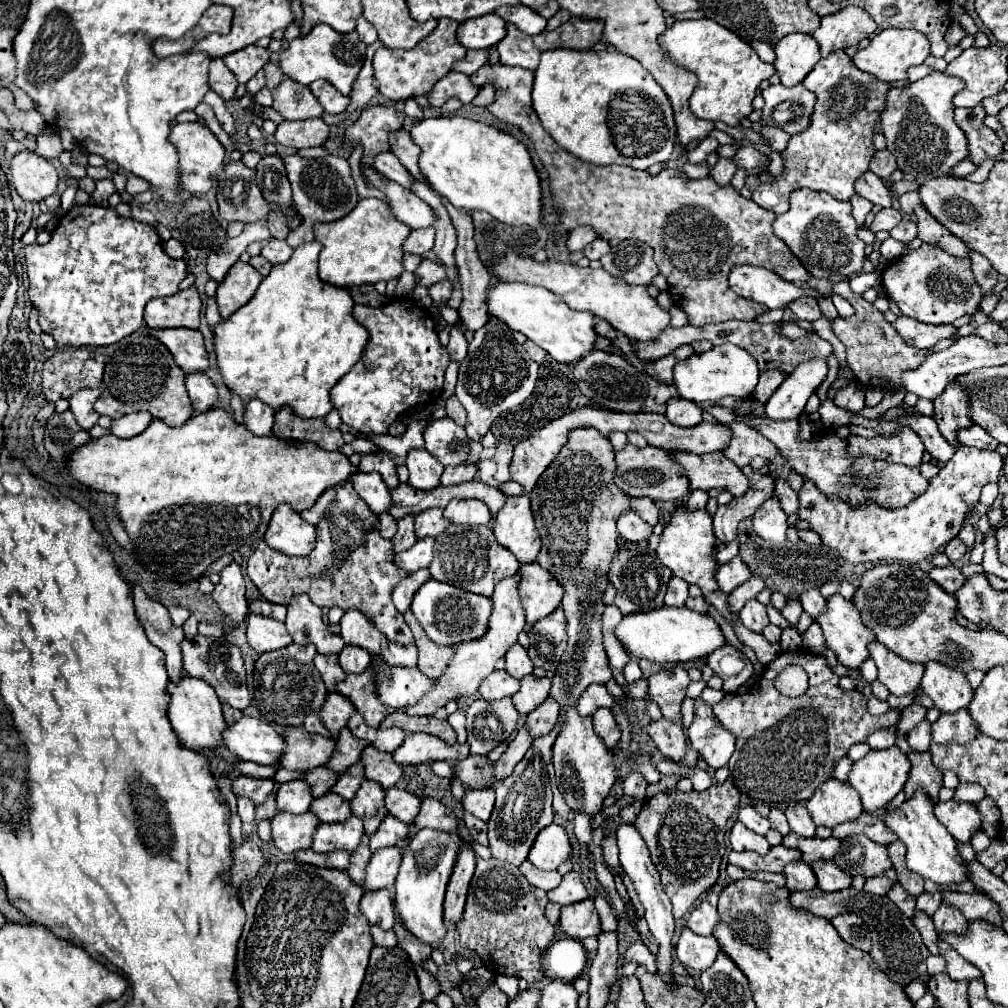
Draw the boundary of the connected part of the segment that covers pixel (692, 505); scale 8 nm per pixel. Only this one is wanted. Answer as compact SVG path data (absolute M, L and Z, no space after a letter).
M692 490L692 492L690 492L690 498L688 498L688 502L686 502L686 508L688 508L688 510L700 510L700 508L706 506L706 502L708 502L708 494L706 494L706 492L702 492L702 490Z

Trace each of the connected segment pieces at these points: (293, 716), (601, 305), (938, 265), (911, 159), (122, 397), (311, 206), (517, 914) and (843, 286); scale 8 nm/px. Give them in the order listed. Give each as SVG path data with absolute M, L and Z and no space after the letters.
M290 644L286 648L264 652L254 664L254 704L260 710L260 716L274 724L278 732L286 728L302 726L304 718L312 712L320 712L326 702L326 686L320 678L320 672L314 666L316 648Z
M508 250L504 258L492 266L494 276L498 276L502 282L524 282L532 286L544 286L550 292L564 298L570 308L574 310L590 310L594 316L608 320L618 332L626 334L632 340L652 342L670 326L670 314L664 310L656 298L652 298L646 290L646 286L632 286L626 284L626 280L620 280L612 274L608 274L604 268L592 270L592 268L580 268L576 264L564 264L556 260L536 262L534 258L522 258Z
M928 244L892 260L882 272L882 284L888 298L898 304L902 316L910 316L926 324L952 324L964 314L974 314L982 300L970 262L948 256L942 248Z
M934 70L926 78L892 88L880 116L880 126L886 136L886 148L896 156L898 168L904 174L924 182L932 176L946 176L952 166L968 156L966 136L954 122L952 98L964 88L964 80Z
M138 332L114 346L114 354L108 358L104 368L106 388L112 396L116 396L116 400L120 400L120 404L126 406L126 412L146 410L170 426L182 426L194 414L184 380L186 374L174 362L174 356L168 352L168 348L160 344L158 338Z
M292 154L292 156L284 158L284 166L288 172L288 180L292 184L294 206L302 216L300 226L294 228L290 232L290 236L286 238L286 242L292 248L300 246L302 242L314 240L314 224L336 222L336 220L344 218L346 214L350 214L354 210L354 206L358 204L358 192L356 192L354 180L350 176L350 166L348 166L346 158L328 154L328 156L318 158L318 160L306 160L306 158Z
M478 858L464 916L456 924L460 944L468 950L474 950L484 966L494 974L518 976L528 984L544 980L540 956L554 940L556 930L544 916L544 908L548 904L546 894L546 890L534 888L518 866L496 858Z
M838 282L834 286L834 294L840 294L842 298L846 298L852 306L854 306L854 316L850 318L836 318L832 322L832 332L836 334L836 338L846 346L848 352L848 366L852 368L856 380L864 386L864 388L884 388L884 390L898 390L904 386L902 376L908 370L914 370L918 366L924 364L924 360L930 356L928 350L920 350L916 346L910 346L904 342L904 338L900 336L900 332L884 318L882 312L878 312L874 308L874 304L866 302L860 294L852 292L850 284Z

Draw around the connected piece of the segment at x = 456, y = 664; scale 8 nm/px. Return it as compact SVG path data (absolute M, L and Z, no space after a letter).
M518 574L506 578L504 582L496 584L494 588L494 594L492 594L492 614L488 618L488 630L486 634L482 634L478 640L470 640L470 642L464 642L456 648L456 654L452 658L452 662L448 664L448 670L440 676L436 688L428 694L422 696L422 700L410 708L404 708L408 714L412 716L432 716L436 712L436 708L440 706L446 706L448 700L456 700L456 698L468 698L472 696L480 682L490 676L494 672L494 664L498 658L502 658L506 654L506 650L516 642L518 634L524 630L524 608L520 604L520 598L518 598Z

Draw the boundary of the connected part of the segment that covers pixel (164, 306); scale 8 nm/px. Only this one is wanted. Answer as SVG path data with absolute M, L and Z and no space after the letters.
M188 288L168 298L154 298L146 304L144 322L152 330L166 328L192 328L200 326L200 296L196 288Z

